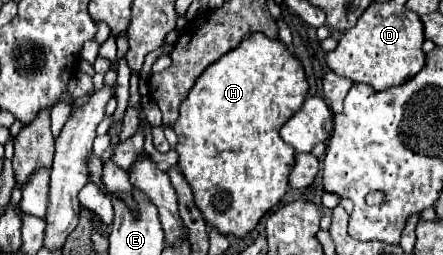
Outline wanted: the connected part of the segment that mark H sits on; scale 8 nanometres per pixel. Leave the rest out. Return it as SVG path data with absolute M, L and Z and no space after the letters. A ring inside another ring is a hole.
M250 34L236 50L230 50L206 68L196 80L194 88L180 104L180 116L174 124L178 136L174 150L178 152L178 168L192 188L194 204L206 226L216 228L224 236L242 238L282 200L288 188L288 174L294 166L294 150L280 138L280 128L302 108L306 92L308 82L302 64L280 40L270 40L262 34Z

